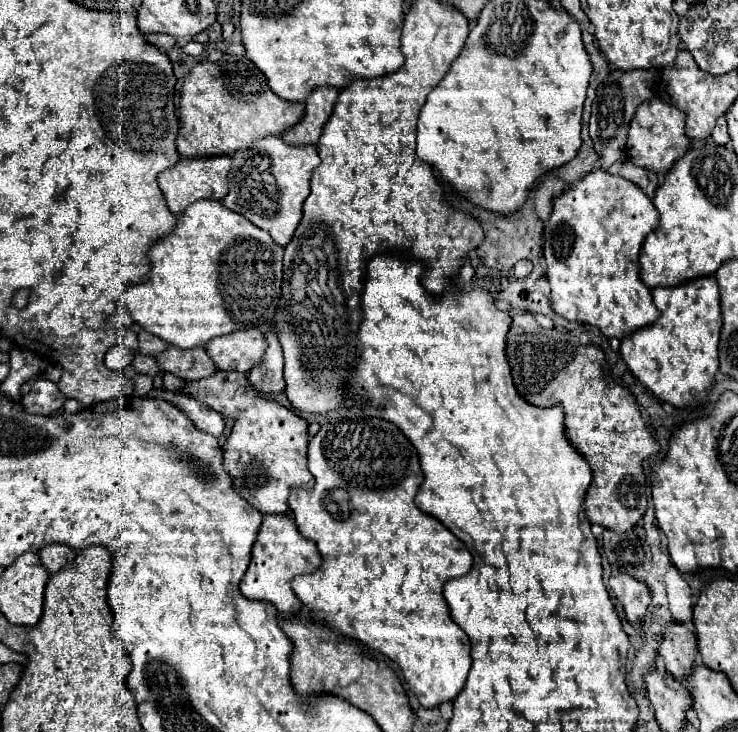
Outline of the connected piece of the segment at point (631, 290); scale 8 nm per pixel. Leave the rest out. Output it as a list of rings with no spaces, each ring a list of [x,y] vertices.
[[[593,170],[583,180],[579,180],[573,188],[563,192],[553,200],[553,212],[549,224],[545,226],[545,242],[543,256],[547,262],[547,278],[551,284],[551,304],[553,310],[567,318],[583,324],[597,326],[607,338],[625,338],[631,332],[641,330],[653,324],[661,312],[653,304],[651,290],[639,278],[639,252],[643,246],[643,238],[653,232],[659,224],[659,212],[637,188],[623,180],[621,176],[613,176],[605,170]]]

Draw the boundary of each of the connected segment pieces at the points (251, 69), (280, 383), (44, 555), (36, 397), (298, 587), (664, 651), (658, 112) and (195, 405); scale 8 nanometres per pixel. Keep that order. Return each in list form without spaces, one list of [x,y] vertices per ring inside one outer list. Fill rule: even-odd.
[[[225,54],[217,62],[203,60],[191,68],[185,76],[181,104],[179,104],[179,136],[177,150],[183,158],[205,158],[205,156],[233,156],[239,148],[249,148],[249,144],[265,136],[281,136],[285,130],[293,128],[305,114],[305,104],[291,104],[273,94],[267,86],[263,72],[245,56]]]
[[[271,322],[261,326],[261,332],[265,334],[269,348],[263,356],[263,362],[255,366],[249,374],[247,380],[249,384],[259,392],[259,394],[277,394],[285,390],[285,380],[283,380],[283,354],[281,346],[277,342],[275,332],[271,330]]]
[[[49,544],[45,546],[41,552],[39,552],[39,558],[41,558],[41,564],[51,572],[59,572],[61,568],[65,568],[67,564],[71,564],[75,560],[77,552],[65,544]]]
[[[41,376],[21,402],[29,414],[51,414],[59,410],[65,404],[65,400],[65,394],[61,394],[53,382]]]
[[[341,418],[341,420],[329,420],[325,426],[321,426],[319,434],[311,438],[309,442],[309,470],[315,478],[315,488],[313,490],[301,490],[301,488],[293,488],[289,494],[289,506],[295,518],[295,524],[299,528],[299,532],[313,540],[317,544],[317,550],[323,556],[323,564],[321,568],[317,568],[313,574],[307,576],[297,576],[293,578],[293,590],[299,596],[299,600],[309,608],[309,614],[321,622],[327,624],[329,628],[341,632],[343,636],[355,638],[365,642],[369,648],[383,652],[385,656],[389,656],[393,662],[399,664],[399,668],[403,670],[403,676],[409,684],[409,688],[417,694],[419,702],[423,708],[437,708],[443,702],[453,702],[459,692],[465,686],[467,680],[467,672],[471,668],[471,656],[469,656],[469,638],[467,634],[451,620],[449,614],[449,606],[443,598],[443,584],[451,578],[459,578],[463,574],[467,574],[473,566],[473,558],[471,552],[465,548],[465,544],[453,536],[441,522],[437,522],[433,516],[421,512],[415,506],[415,494],[419,490],[419,486],[423,484],[423,470],[419,466],[419,456],[415,446],[405,438],[405,434],[391,422],[383,420],[383,418]]]
[[[673,624],[663,636],[659,656],[665,660],[665,668],[673,678],[685,680],[697,662],[697,636],[685,624]]]
[[[651,98],[651,100],[643,102],[635,112],[635,118],[631,120],[631,128],[627,134],[629,160],[635,166],[653,170],[655,174],[669,172],[669,166],[673,166],[689,150],[689,144],[691,144],[691,140],[685,136],[683,128],[685,128],[685,114],[681,110],[677,110],[675,106],[665,104],[659,98]]]
[[[151,390],[147,394],[149,398],[161,398],[161,400],[167,400],[171,404],[175,404],[183,414],[189,416],[189,420],[203,432],[211,434],[211,436],[221,436],[223,432],[223,418],[219,412],[207,408],[205,404],[193,400],[193,398],[187,398],[183,394],[175,394],[175,392],[169,392],[169,390]]]

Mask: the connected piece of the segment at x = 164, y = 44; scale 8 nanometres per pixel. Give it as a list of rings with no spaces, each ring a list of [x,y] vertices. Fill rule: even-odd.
[[[147,34],[145,40],[151,42],[153,46],[157,46],[161,52],[167,52],[167,50],[171,50],[177,44],[177,38],[169,36],[169,34]]]

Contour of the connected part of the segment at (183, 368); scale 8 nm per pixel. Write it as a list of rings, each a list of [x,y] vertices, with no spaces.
[[[169,346],[163,354],[157,356],[157,362],[159,362],[161,370],[171,372],[187,382],[211,376],[213,370],[217,372],[217,368],[215,368],[213,360],[207,356],[205,348],[181,350],[181,348]]]

